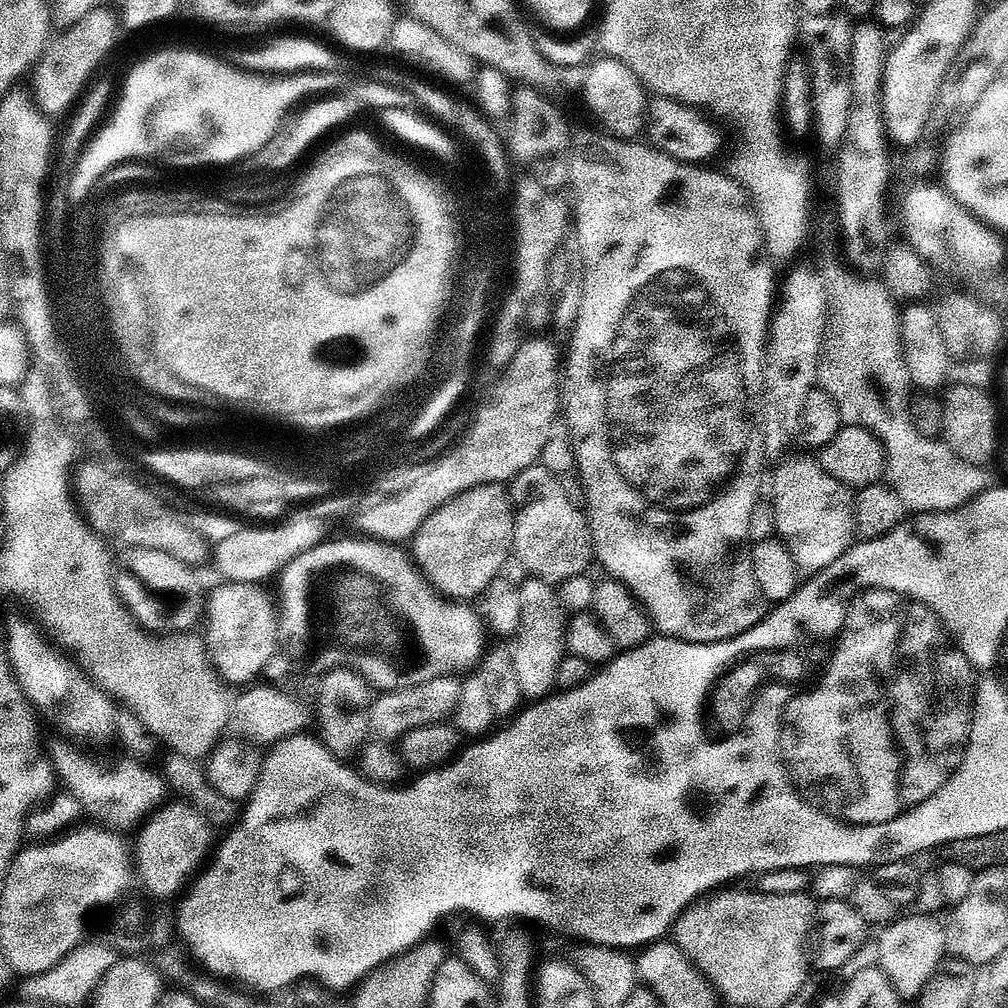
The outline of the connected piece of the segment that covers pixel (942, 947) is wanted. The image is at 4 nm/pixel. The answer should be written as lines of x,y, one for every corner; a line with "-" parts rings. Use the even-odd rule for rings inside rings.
908,916
905,920
893,919
881,932
884,933
878,939
878,966
890,978
901,1001
915,1001
924,993
924,987
941,971
940,963
946,957
945,925
928,916

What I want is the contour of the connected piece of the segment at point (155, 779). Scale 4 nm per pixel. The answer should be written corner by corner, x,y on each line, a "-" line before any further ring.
63,739
47,745
46,755
56,769
59,783
66,787
81,809
93,816
97,825
113,829
121,834
135,833
148,817
160,811
170,800
170,789
159,771
151,772
148,766
131,758
123,758
112,769
99,768
88,756
79,756
71,743

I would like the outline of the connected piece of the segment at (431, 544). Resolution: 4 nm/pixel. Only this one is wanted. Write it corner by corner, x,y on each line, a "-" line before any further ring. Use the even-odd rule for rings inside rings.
487,484
484,488
475,488
470,490
466,494
462,494
457,500
451,500
446,506
442,506
434,515
420,527
419,532
416,533
414,539
410,544
410,555
417,568
424,573
424,577
428,580
429,584
432,585
433,589
440,596
454,600
457,602
472,602
472,599
483,597
484,593
487,592
489,585
492,584
493,580
497,579
501,575
500,572
504,568
504,563
507,562
508,556
513,555
514,549
512,546
512,535
514,534
514,504
508,501
508,496
504,493
505,489
498,484

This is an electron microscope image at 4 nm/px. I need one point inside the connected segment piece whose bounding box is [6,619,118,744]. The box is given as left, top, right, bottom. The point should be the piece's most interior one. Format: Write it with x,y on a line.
57,688

